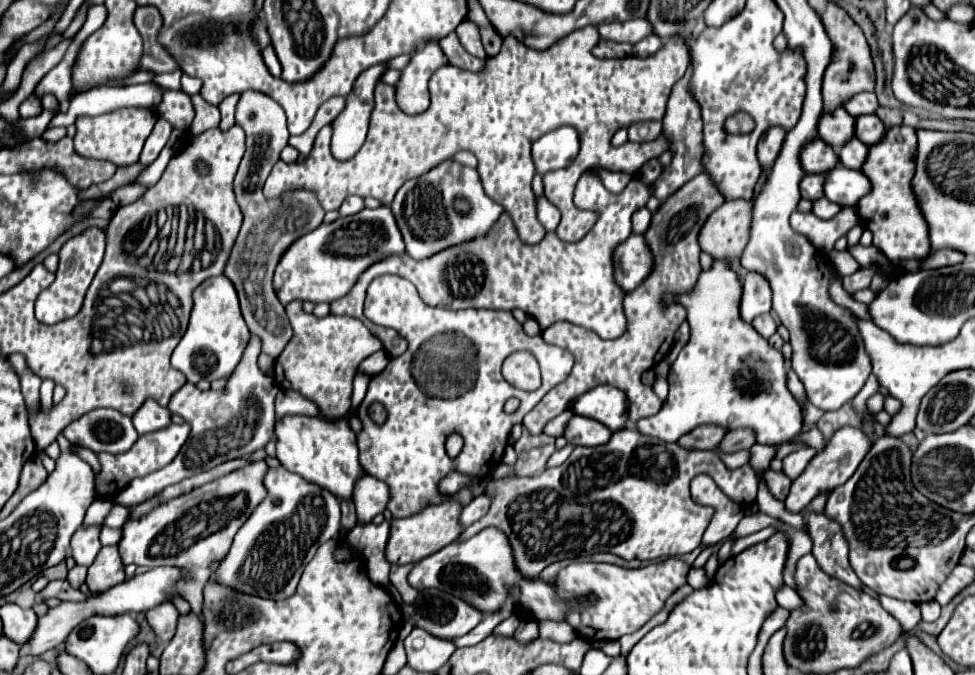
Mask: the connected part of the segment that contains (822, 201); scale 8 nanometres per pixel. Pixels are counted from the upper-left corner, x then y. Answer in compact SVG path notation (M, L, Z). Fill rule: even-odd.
M819 198L817 202L813 202L813 214L821 220L831 220L839 210L841 210L841 206L829 202L827 198Z

